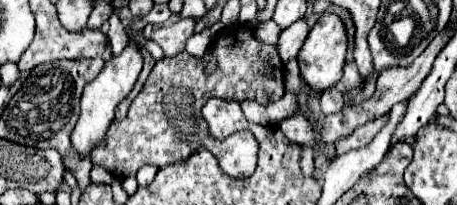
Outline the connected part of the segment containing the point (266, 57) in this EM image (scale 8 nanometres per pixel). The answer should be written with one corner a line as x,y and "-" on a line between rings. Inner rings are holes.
236,25
232,29
226,27
212,41
204,59
198,61
184,51
176,57
166,57
154,65
142,91
132,101
126,119
122,119
122,121
114,119
110,123
108,133
106,133
106,141
102,145
96,145
94,153
92,153
92,163
102,165
110,173
122,173
122,175
134,175
142,165
166,167
170,163
176,163
180,159
190,157
194,149
198,149
200,145
206,147
206,143
210,143
214,139
208,135
208,125
200,117
200,109
208,99
212,99
212,97
218,97
218,99
254,99
254,101
266,105
266,103
278,101
282,95
284,95
284,67
282,67
282,61
278,57
276,45
260,43
252,35
252,29
248,29
244,25
-
212,55
218,59
218,69
216,69
216,73
206,75
204,65
208,63
208,59

